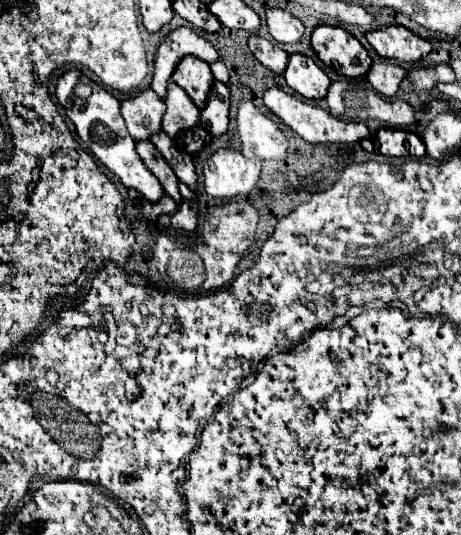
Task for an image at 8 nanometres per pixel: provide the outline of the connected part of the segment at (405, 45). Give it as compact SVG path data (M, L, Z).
M384 26L380 30L366 32L366 40L380 56L402 62L420 60L432 50L424 38L416 36L404 26Z

